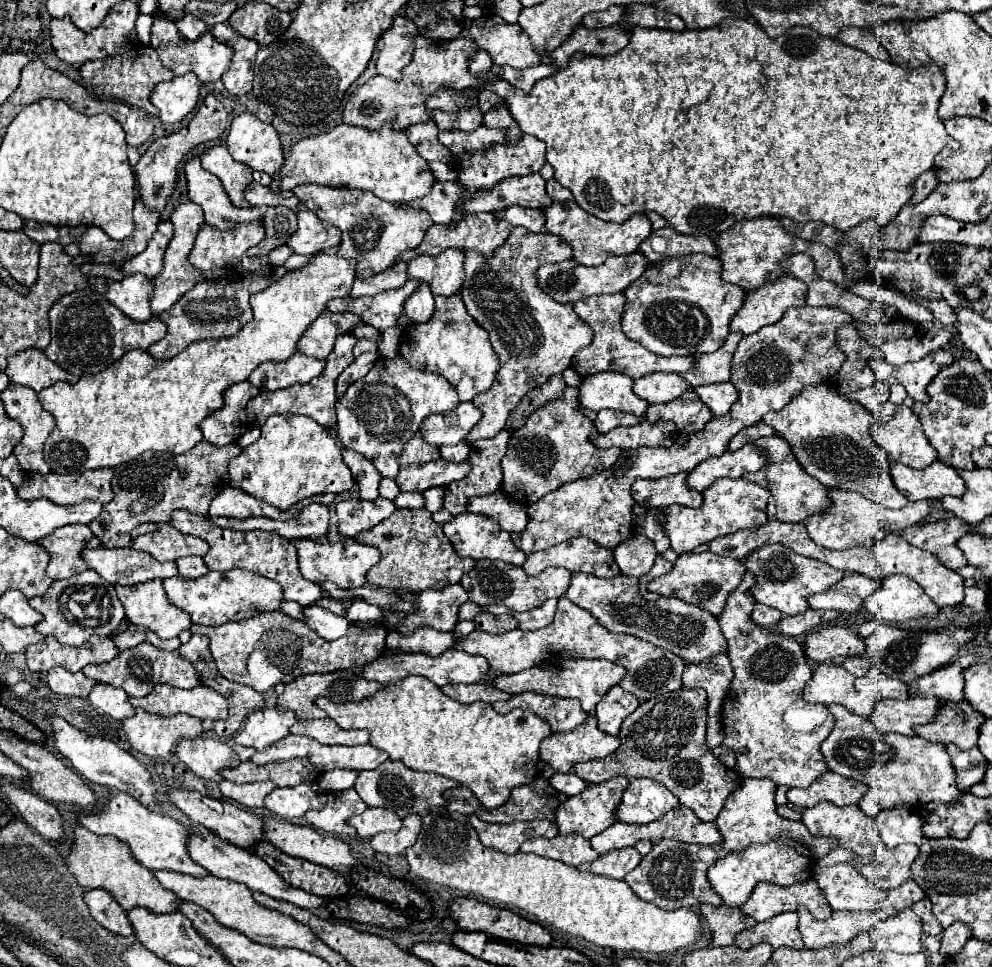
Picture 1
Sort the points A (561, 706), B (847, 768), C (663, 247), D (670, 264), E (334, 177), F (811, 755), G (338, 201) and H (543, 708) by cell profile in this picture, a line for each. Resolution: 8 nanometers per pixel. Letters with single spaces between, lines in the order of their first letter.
A H
B
C
D
E
F
G

